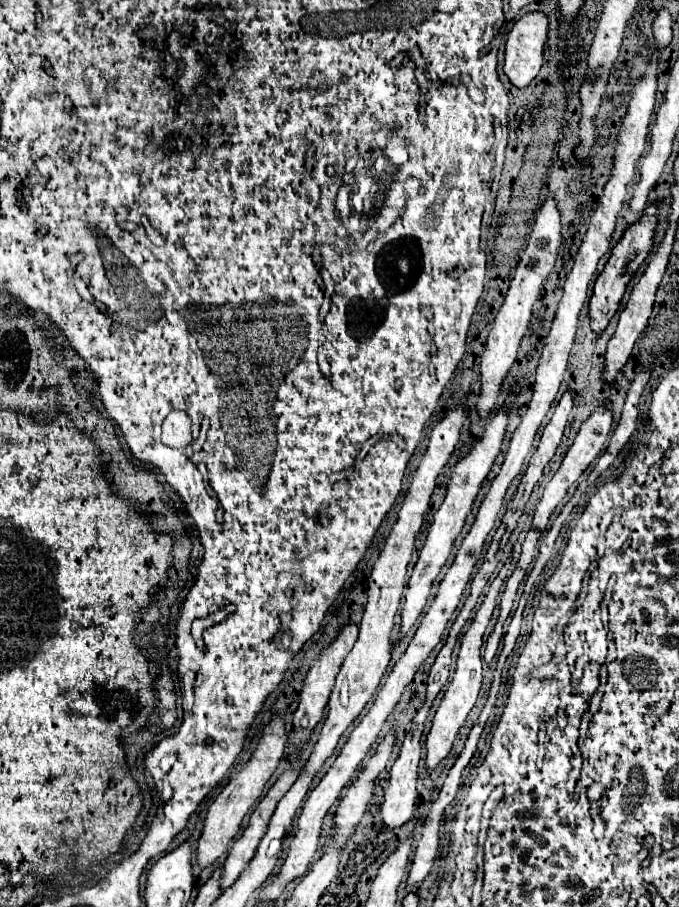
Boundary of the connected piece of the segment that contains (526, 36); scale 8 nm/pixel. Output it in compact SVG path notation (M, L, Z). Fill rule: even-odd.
M542 12L524 14L508 34L504 74L516 88L526 88L542 68L542 50L548 40L548 18Z

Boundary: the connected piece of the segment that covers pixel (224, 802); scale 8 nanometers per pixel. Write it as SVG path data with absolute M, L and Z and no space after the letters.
M274 716L274 720L266 726L264 736L258 742L258 748L252 756L252 760L242 768L242 772L238 776L234 776L224 790L218 794L218 798L212 802L212 806L208 808L208 816L204 820L204 830L202 836L198 840L198 854L196 854L196 864L200 868L208 868L210 864L214 864L220 856L226 854L228 844L234 840L234 836L240 830L240 824L244 820L244 816L248 814L248 810L258 802L258 798L262 796L262 790L266 786L266 782L270 780L270 776L274 774L278 762L282 760L284 754L284 746L286 746L286 732L284 732L284 724L280 720L280 716Z

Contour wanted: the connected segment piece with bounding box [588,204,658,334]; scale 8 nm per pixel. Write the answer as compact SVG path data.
M650 204L646 210L644 210L644 216L640 222L632 224L626 234L622 236L622 240L616 244L616 248L612 250L612 256L608 260L608 264L604 266L602 274L596 278L596 284L594 284L594 294L590 298L590 310L588 310L588 316L590 316L590 326L596 334L602 334L604 328L608 326L608 322L612 320L612 316L616 314L618 306L620 306L620 298L626 290L626 284L630 282L630 276L638 270L638 266L648 258L648 252L652 248L652 240L654 240L654 232L656 232L656 214L658 214L658 204Z

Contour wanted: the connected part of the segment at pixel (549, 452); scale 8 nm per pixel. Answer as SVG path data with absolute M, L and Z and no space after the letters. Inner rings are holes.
M566 392L560 400L560 404L556 406L554 410L554 416L550 418L548 426L544 428L542 432L542 438L540 438L540 444L536 448L536 452L532 454L530 462L528 462L528 470L526 474L522 476L522 486L526 490L524 498L530 496L534 484L540 480L546 464L552 460L560 440L562 440L562 434L564 434L564 428L566 428L566 422L568 422L568 416L570 416L570 410L572 410L574 402L572 402L572 392Z

